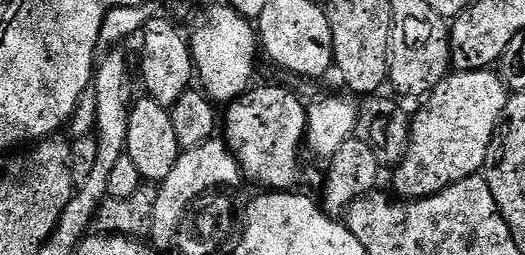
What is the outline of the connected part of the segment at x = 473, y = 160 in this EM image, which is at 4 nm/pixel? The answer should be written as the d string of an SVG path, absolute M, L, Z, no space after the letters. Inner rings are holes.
M494 69L486 70L461 70L458 72L448 73L447 77L441 80L441 84L437 84L437 88L431 91L426 99L427 106L423 106L419 111L414 111L413 121L411 123L411 143L405 152L405 156L401 159L398 166L394 167L395 174L395 190L394 193L403 200L414 200L417 198L428 198L434 194L439 194L445 188L449 188L455 182L460 182L466 178L476 177L486 167L491 153L491 139L495 137L495 131L499 129L499 124L503 116L503 109L507 103L509 91L503 85L503 79Z

